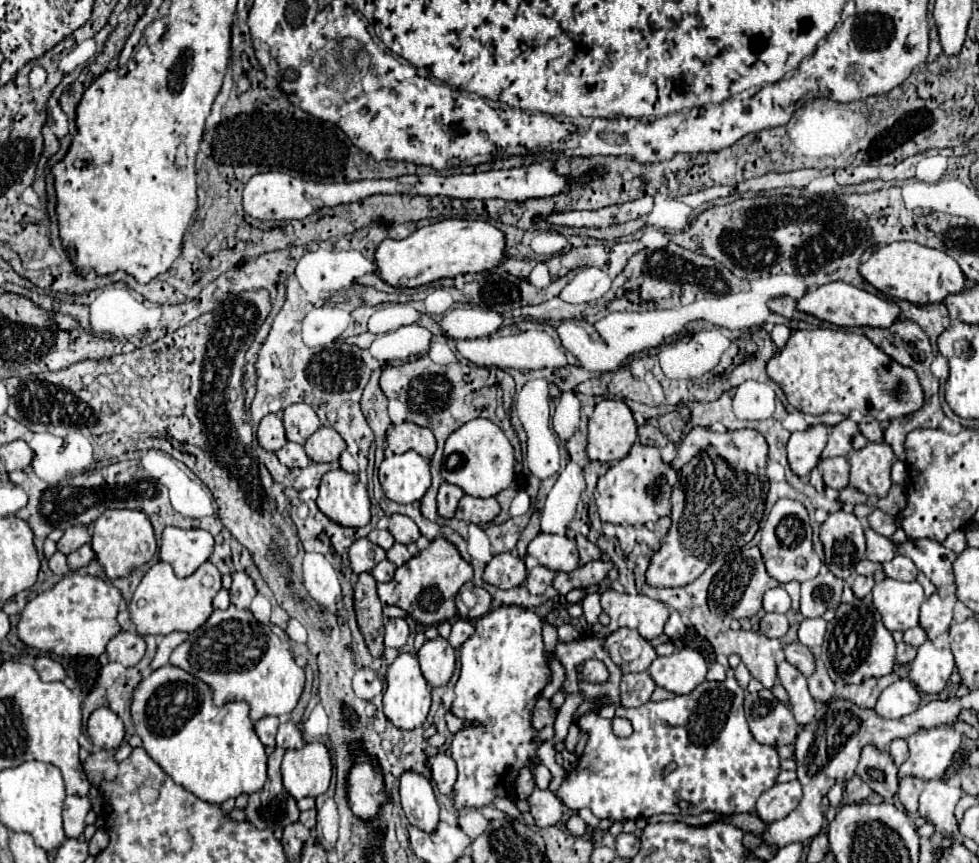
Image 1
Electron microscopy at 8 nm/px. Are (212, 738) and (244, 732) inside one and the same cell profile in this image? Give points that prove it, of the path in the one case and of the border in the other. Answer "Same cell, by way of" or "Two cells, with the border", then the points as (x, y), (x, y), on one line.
Same cell, by way of (228, 734)

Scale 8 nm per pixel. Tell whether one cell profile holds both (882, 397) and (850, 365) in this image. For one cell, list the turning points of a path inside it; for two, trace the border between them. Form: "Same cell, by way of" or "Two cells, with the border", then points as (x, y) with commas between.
Same cell, by way of (871, 377)

